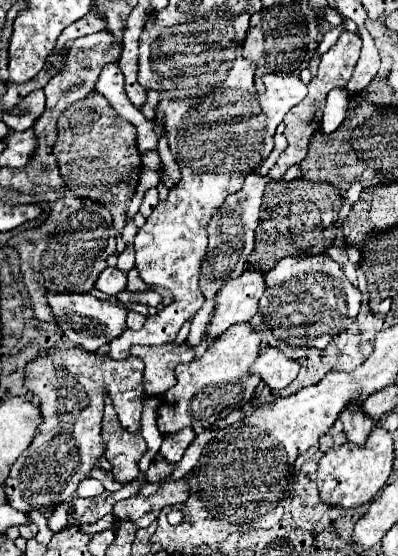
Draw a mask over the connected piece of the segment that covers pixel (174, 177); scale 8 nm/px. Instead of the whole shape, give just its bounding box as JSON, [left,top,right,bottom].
[159,134,179,188]

